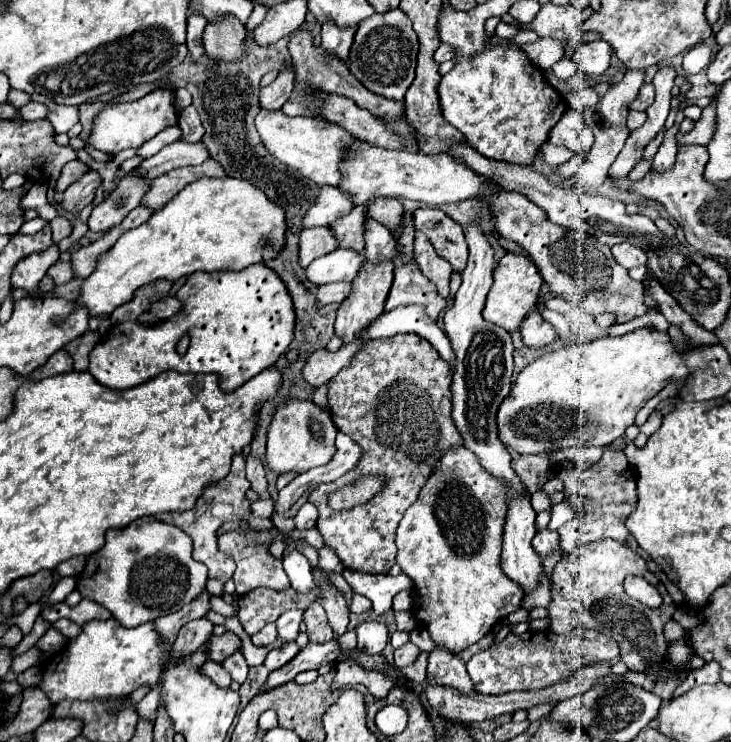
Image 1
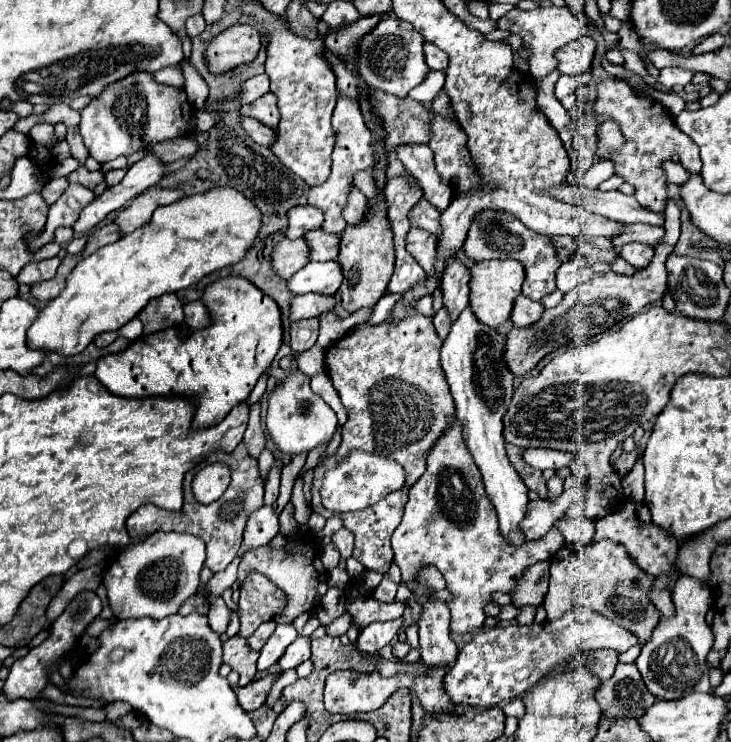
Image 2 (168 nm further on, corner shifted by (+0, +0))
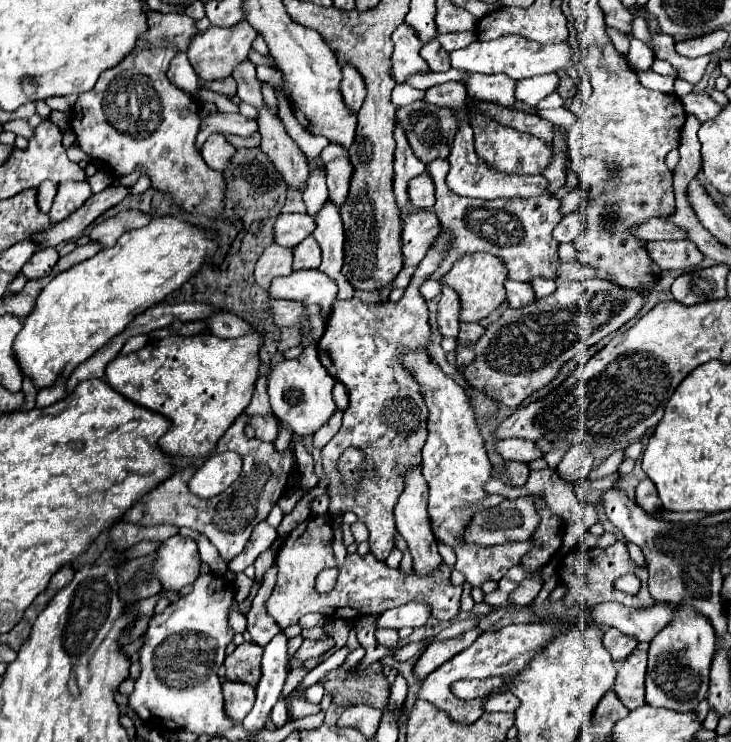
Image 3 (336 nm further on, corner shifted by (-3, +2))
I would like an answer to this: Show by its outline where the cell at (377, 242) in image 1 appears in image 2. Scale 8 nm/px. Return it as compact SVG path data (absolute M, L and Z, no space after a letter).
M351 189L351 197L347 201L347 209L343 211L343 217L349 225L359 225L359 221L363 219L363 215L369 211L367 209L367 197L359 191L359 189Z

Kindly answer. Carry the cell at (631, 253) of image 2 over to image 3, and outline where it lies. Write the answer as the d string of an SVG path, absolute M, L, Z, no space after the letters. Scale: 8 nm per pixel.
M650 241L648 251L660 269L692 269L704 259L692 241Z

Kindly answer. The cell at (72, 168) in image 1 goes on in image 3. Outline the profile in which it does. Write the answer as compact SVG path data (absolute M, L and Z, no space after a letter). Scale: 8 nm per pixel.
M42 183L38 187L38 209L42 213L48 213L50 211L52 201L54 201L54 195L56 195L56 189L58 189L56 183Z

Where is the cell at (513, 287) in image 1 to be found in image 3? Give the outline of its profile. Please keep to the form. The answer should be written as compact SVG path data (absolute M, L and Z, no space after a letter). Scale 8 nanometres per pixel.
M472 253L472 255L462 255L440 281L444 287L450 287L458 293L462 309L460 321L480 321L482 317L490 315L506 301L506 291L504 291L506 279L508 279L506 269L502 267L502 261L498 257L488 253Z

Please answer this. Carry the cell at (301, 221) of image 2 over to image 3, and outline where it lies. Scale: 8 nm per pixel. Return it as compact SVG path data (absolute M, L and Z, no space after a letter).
M282 213L274 225L274 243L294 249L308 235L312 235L316 221L308 213Z

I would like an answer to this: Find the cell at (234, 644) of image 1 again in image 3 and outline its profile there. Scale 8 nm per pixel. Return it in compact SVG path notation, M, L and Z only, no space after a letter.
M242 643L236 647L232 655L226 657L226 679L228 681L238 681L238 683L250 683L258 685L260 681L260 661L262 661L262 647L256 643Z

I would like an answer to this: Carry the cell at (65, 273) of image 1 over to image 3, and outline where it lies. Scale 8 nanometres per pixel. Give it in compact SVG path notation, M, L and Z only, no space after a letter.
M48 247L48 249L40 249L36 251L30 261L26 261L26 265L22 267L22 273L26 275L26 279L40 279L40 277L46 277L52 267L56 265L58 261L58 251Z

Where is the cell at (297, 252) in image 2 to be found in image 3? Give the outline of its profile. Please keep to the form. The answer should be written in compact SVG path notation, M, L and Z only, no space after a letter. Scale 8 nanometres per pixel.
M278 245L266 247L254 269L256 283L262 289L268 289L274 277L290 273L292 273L292 249L284 249Z

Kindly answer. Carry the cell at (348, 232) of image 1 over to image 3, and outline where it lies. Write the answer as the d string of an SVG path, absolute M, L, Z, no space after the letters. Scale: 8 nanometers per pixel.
M310 235L298 247L294 247L294 271L300 269L316 269L320 265L320 247L316 239Z

